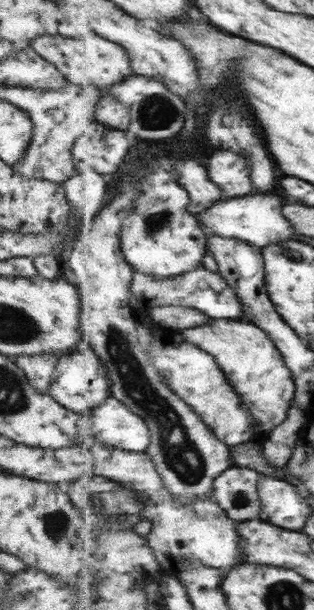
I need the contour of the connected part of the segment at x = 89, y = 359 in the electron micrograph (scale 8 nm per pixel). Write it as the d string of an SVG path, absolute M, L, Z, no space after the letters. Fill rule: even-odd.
M73 352L67 356L61 356L54 366L50 376L49 396L65 406L67 410L73 410L77 414L82 414L83 410L91 410L101 406L107 398L109 398L109 378L107 378L107 369L104 363L100 360L100 356L95 352Z

